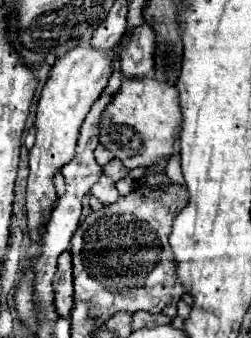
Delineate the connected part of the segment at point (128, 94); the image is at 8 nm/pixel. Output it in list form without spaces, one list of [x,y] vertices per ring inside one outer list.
[[[122,78],[120,90],[100,118],[100,144],[108,148],[126,168],[150,166],[160,158],[172,156],[172,144],[182,124],[178,106],[178,90],[154,78]]]

